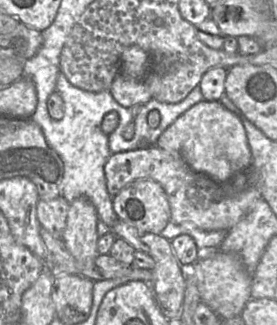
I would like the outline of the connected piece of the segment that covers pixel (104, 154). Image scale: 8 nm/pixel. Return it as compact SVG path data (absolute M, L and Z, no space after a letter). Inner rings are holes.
M63 73L59 74L58 76L56 90L63 99L63 103L64 103L63 118L59 121L53 120L50 117L50 115L48 116L46 115L47 110L48 110L48 108L46 107L44 111L45 115L41 113L42 120L40 122L38 120L35 120L34 122L40 126L48 145L59 155L59 157L61 158L63 162L64 174L63 174L63 179L61 183L61 195L69 203L73 202L73 200L75 200L76 198L80 196L85 196L92 202L98 215L97 234L98 234L98 237L100 237L111 232L111 228L114 226L115 222L118 219L112 208L112 197L113 196L111 196L108 193L106 180L105 180L105 174L104 174L104 167L109 156L113 153L132 151L132 150L137 150L139 148L145 148L148 146L156 145L161 134L172 123L174 123L179 116L181 116L184 112L186 112L193 105L203 101L204 98L201 93L200 87L198 85L186 96L185 99L183 99L181 102L178 102L178 103L174 103L174 104L163 103L155 99L151 99L149 102L141 106L139 112L133 118L131 109L125 108L121 106L120 104L118 104L114 100L113 96L111 95L109 91L102 91L102 92L95 93L95 92L82 90L80 88L73 86L68 81L68 79ZM153 110L158 111L160 114L160 123L158 127L154 129L150 128L147 122L147 116ZM111 111L117 112L119 116L119 122L118 122L116 129L111 134L106 135L101 130L101 123L102 123L103 117ZM129 123L134 124L135 134L131 140L126 140L123 137L123 131Z

